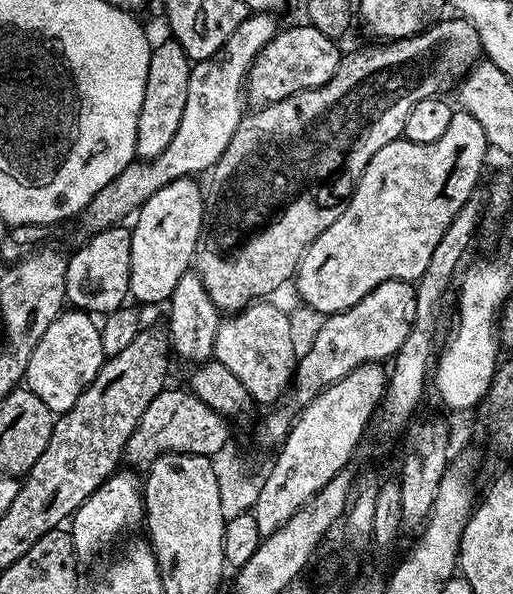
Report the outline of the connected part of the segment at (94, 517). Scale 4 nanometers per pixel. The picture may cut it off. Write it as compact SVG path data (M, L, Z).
M126 469L116 471L76 509L69 520L69 534L76 556L86 561L101 554L106 547L113 546L115 539L121 538L126 531L133 530L138 523L140 526L144 519L140 476L137 477Z

